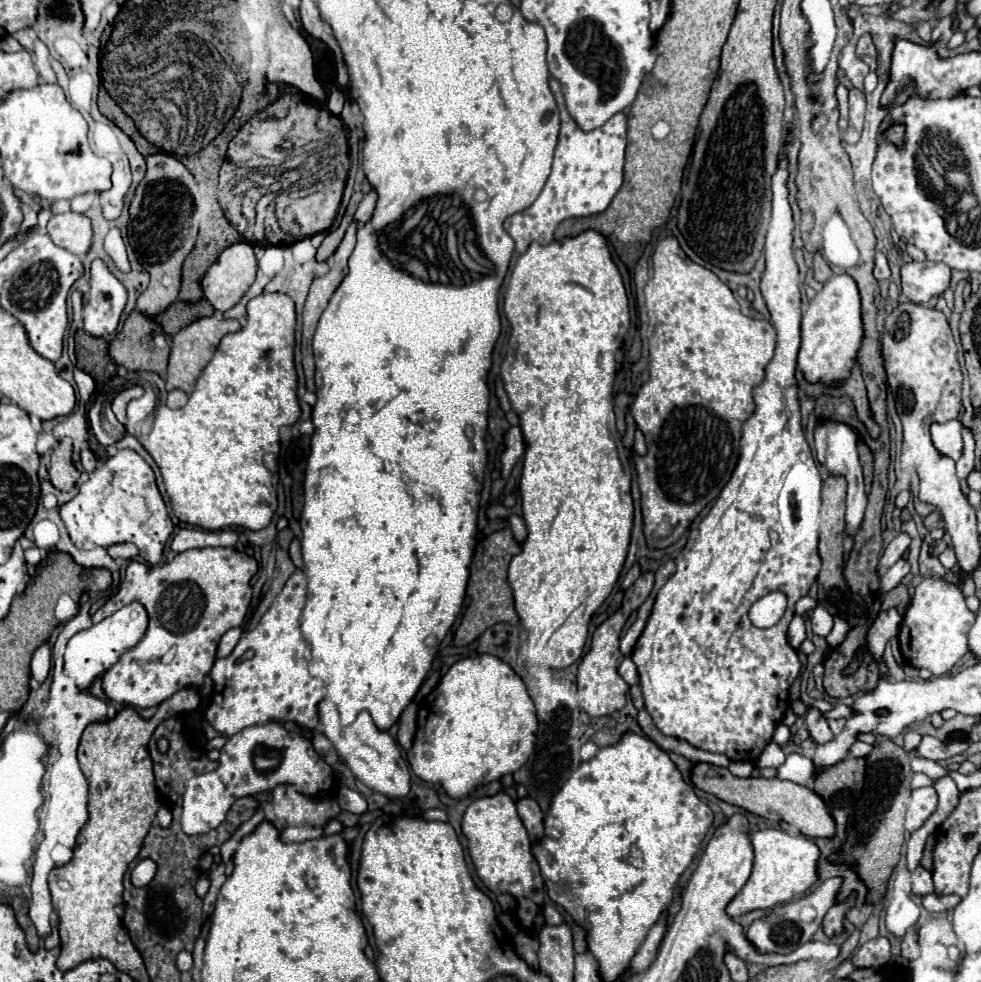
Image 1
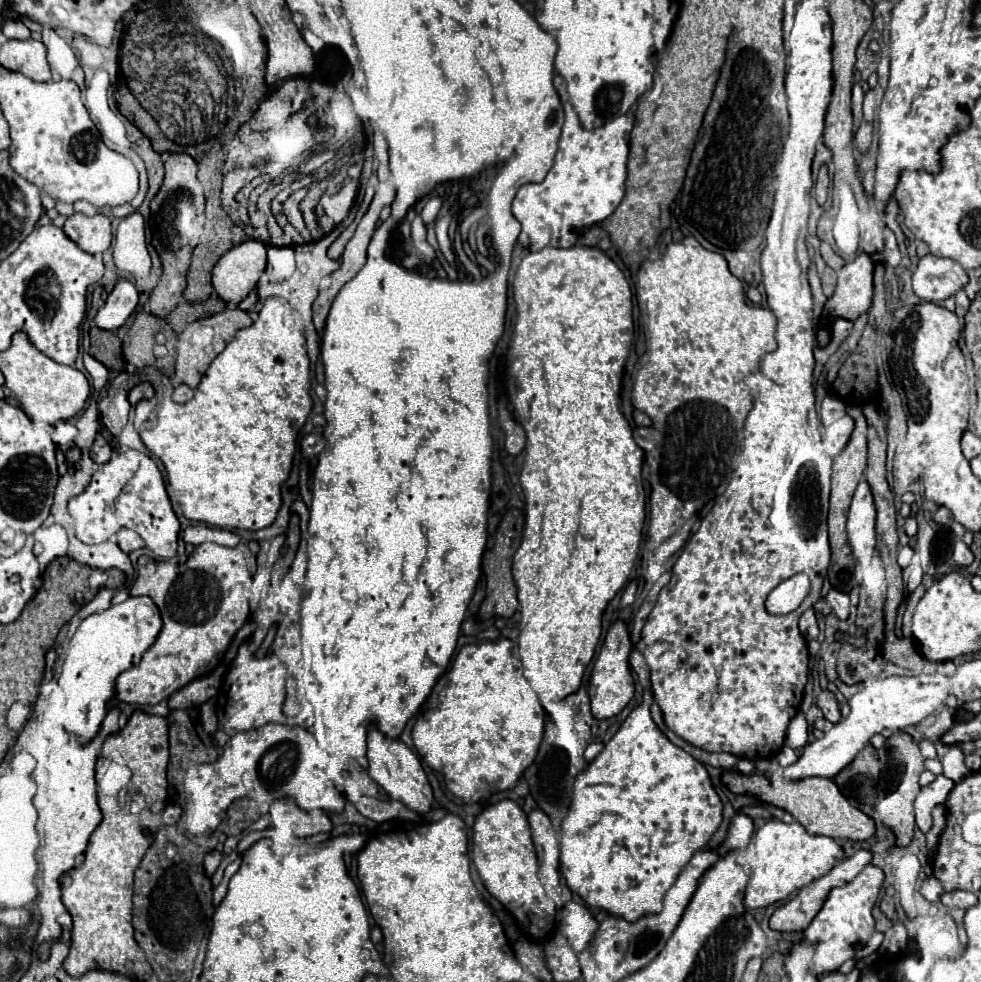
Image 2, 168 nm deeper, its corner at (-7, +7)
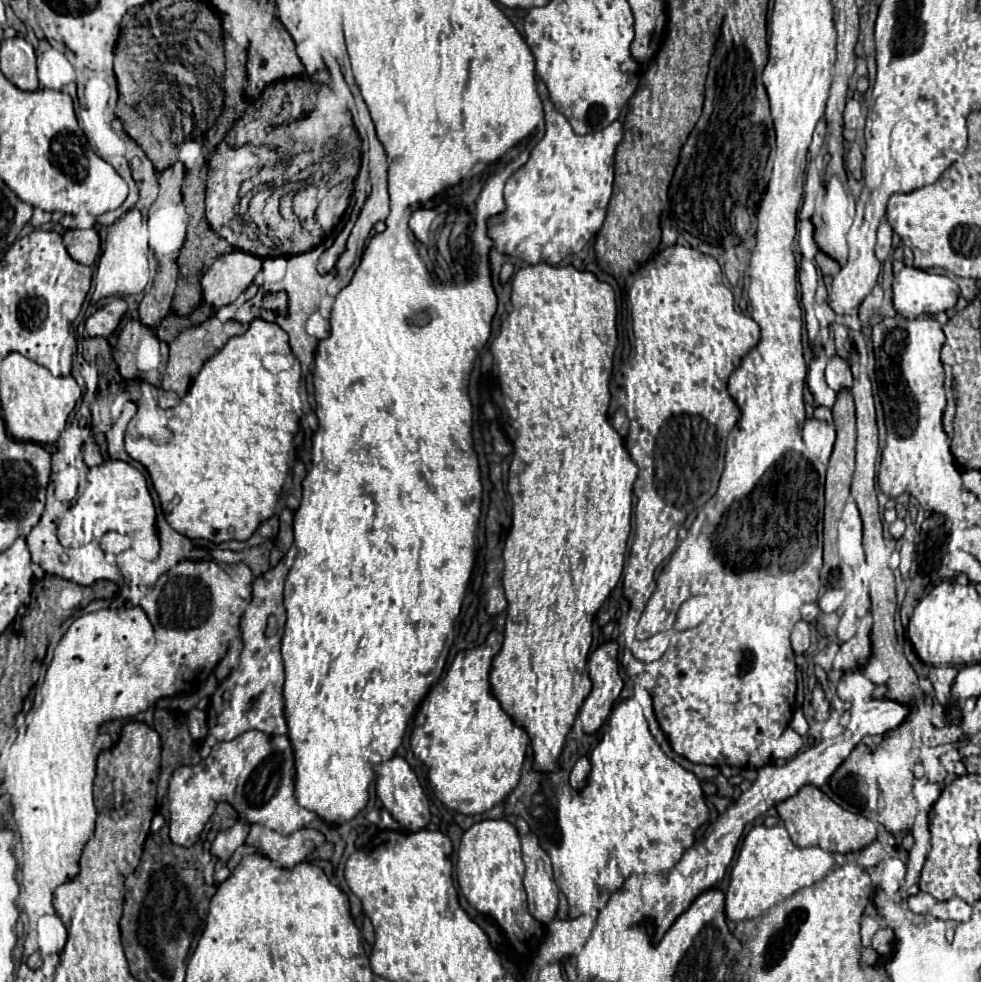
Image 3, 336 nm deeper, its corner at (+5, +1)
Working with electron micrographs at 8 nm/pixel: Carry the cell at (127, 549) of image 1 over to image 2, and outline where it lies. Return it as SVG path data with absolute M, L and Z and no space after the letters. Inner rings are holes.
M121 528L117 534L115 534L115 542L119 544L119 548L123 550L123 552L133 552L133 550L137 550L137 548L143 548L145 546L145 540L137 534L137 532L133 532L133 530L129 530L129 528Z

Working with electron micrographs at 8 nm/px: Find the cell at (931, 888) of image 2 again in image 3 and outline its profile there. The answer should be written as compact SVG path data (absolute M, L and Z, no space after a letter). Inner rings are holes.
M919 892L919 894L909 896L907 904L909 904L909 910L913 910L915 914L927 914L931 910L931 906L935 906L935 898L925 892Z

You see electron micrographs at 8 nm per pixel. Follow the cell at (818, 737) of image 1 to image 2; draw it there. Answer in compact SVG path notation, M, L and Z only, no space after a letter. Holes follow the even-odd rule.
M823 690L819 696L817 696L817 706L821 708L823 716L829 720L829 722L839 722L841 720L841 712L839 712L839 704L833 696L831 690Z

